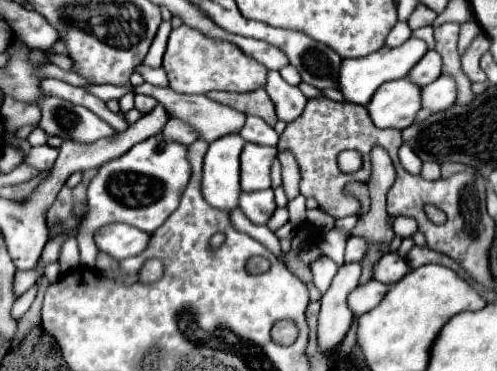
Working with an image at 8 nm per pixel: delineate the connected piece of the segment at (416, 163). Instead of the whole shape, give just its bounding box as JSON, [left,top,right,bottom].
[398,144,422,174]

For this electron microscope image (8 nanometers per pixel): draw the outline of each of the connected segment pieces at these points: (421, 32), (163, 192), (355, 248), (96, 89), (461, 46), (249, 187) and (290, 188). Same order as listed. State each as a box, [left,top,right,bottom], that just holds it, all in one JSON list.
[[412,26,435,50],[77,134,190,267],[346,236,370,262],[86,84,132,102],[458,20,480,54],[240,144,278,192],[278,152,300,200]]

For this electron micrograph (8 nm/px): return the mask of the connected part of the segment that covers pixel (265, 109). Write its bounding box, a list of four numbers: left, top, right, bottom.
[208,88,277,126]

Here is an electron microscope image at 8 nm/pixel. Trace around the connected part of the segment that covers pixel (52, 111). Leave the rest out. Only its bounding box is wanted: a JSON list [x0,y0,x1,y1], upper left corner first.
[40,98,116,144]

